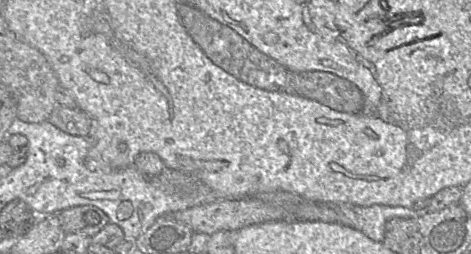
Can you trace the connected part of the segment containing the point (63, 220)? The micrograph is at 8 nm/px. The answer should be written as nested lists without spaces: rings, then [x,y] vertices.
[[[92,205],[68,208],[59,212],[57,216],[66,234],[74,233],[92,237],[110,223],[108,216]]]

